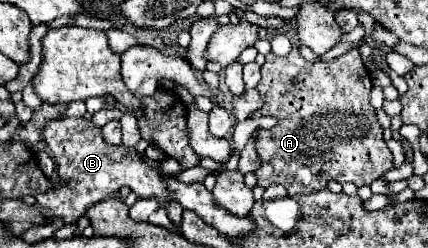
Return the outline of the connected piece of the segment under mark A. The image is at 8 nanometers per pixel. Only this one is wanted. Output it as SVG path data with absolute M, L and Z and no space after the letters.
M294 46L288 56L276 56L274 52L266 54L262 66L262 80L258 84L260 94L264 96L264 106L254 112L254 116L276 116L278 124L272 130L258 130L256 150L262 158L262 166L256 170L258 186L268 188L270 184L282 184L290 196L312 194L330 180L340 184L352 182L356 186L370 186L374 180L384 176L394 168L394 160L386 142L382 138L382 126L376 120L376 112L370 104L372 78L360 60L358 50L350 50L344 56L332 62L306 62Z

